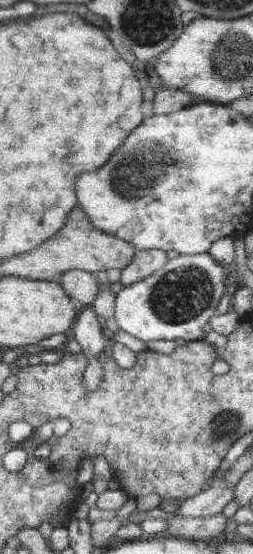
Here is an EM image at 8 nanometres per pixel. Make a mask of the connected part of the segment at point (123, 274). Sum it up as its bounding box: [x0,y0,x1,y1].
[120,248,168,285]

